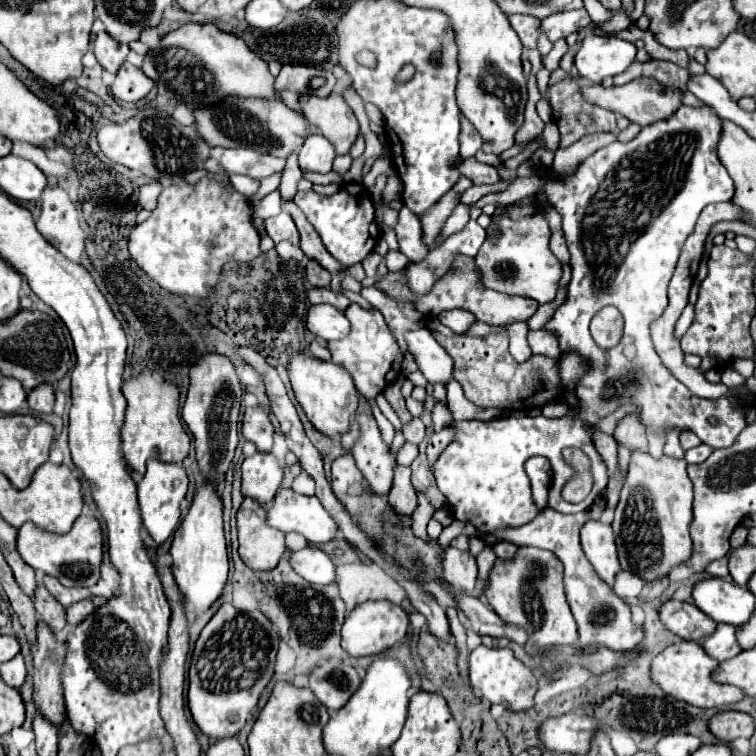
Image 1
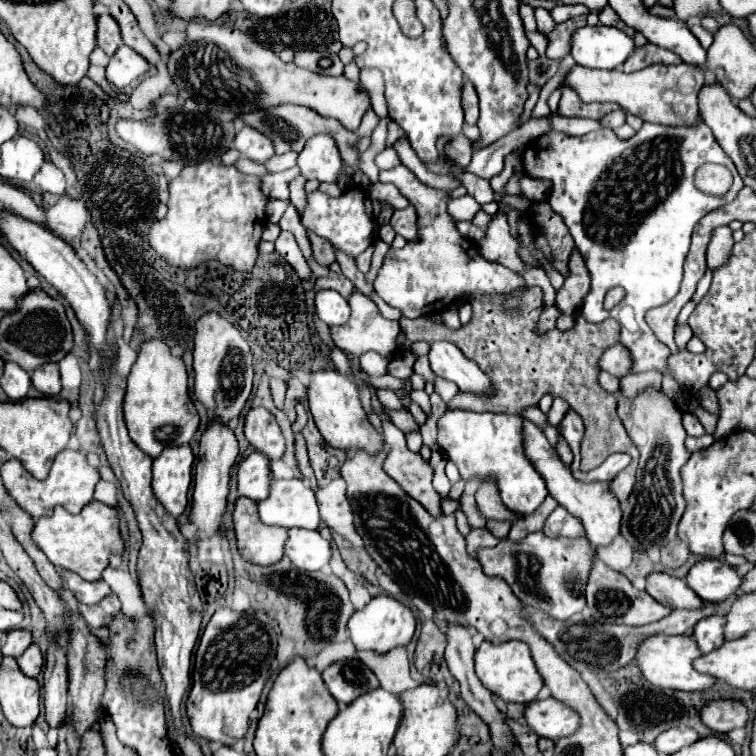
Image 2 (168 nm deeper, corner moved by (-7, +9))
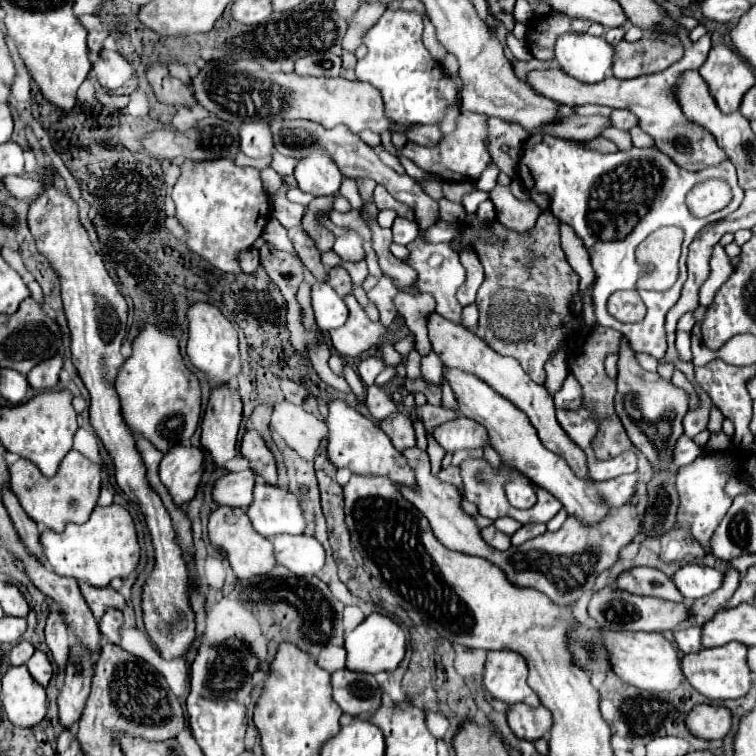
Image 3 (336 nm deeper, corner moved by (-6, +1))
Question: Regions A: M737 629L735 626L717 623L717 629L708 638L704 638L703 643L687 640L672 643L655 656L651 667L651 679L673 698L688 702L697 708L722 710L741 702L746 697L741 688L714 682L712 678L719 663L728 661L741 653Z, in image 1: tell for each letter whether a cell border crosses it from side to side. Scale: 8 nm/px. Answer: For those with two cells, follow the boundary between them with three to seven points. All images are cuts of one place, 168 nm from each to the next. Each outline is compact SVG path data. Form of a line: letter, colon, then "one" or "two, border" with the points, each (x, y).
A: two, border (702, 643), (702, 648), (711, 657), (720, 662)

